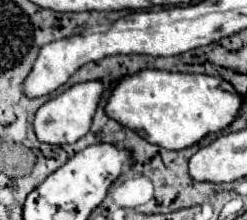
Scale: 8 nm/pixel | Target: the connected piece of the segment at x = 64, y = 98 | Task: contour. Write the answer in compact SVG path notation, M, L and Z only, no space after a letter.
M85 82L85 84L75 84L63 94L47 100L35 112L33 130L37 140L43 144L73 144L79 138L83 138L91 128L91 118L95 114L95 106L101 98L101 92L103 92L101 82Z

